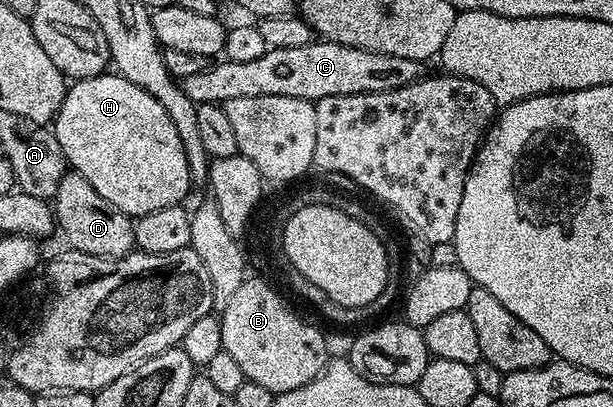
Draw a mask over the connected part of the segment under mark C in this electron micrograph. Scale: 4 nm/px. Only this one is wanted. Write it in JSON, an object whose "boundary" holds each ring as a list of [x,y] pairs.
{"boundary":[[[315,39],[304,47],[284,47],[283,49],[267,49],[260,59],[251,59],[248,63],[219,60],[207,64],[200,75],[188,75],[181,78],[182,90],[198,105],[225,103],[228,99],[248,99],[260,95],[284,95],[305,101],[319,101],[328,95],[360,95],[361,93],[383,93],[396,91],[400,87],[410,85],[423,76],[423,66],[412,59],[400,59],[400,55],[380,55],[376,51],[364,51],[356,47],[341,45],[335,41]]]}

